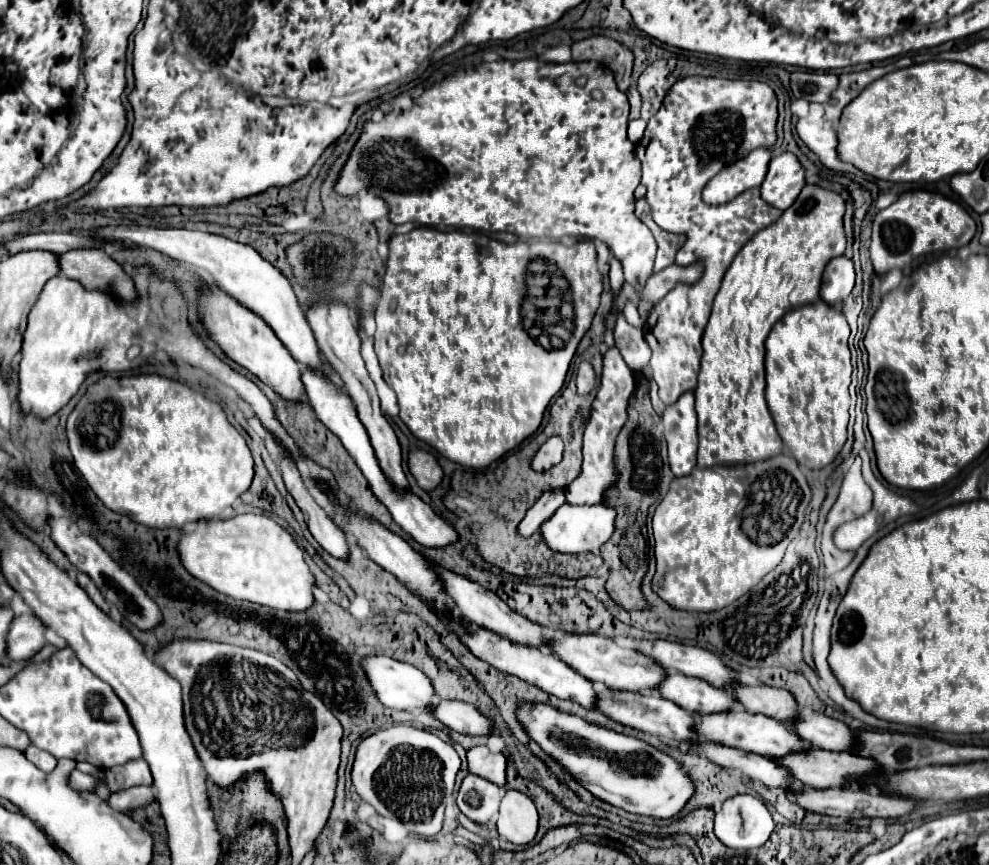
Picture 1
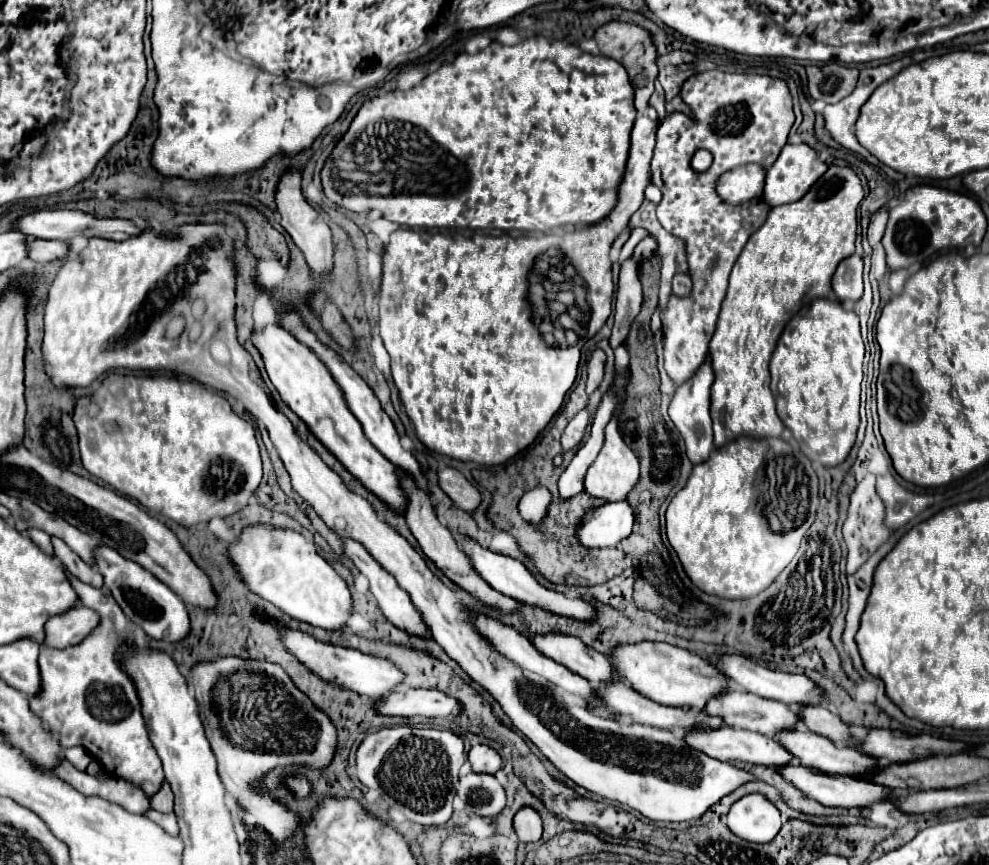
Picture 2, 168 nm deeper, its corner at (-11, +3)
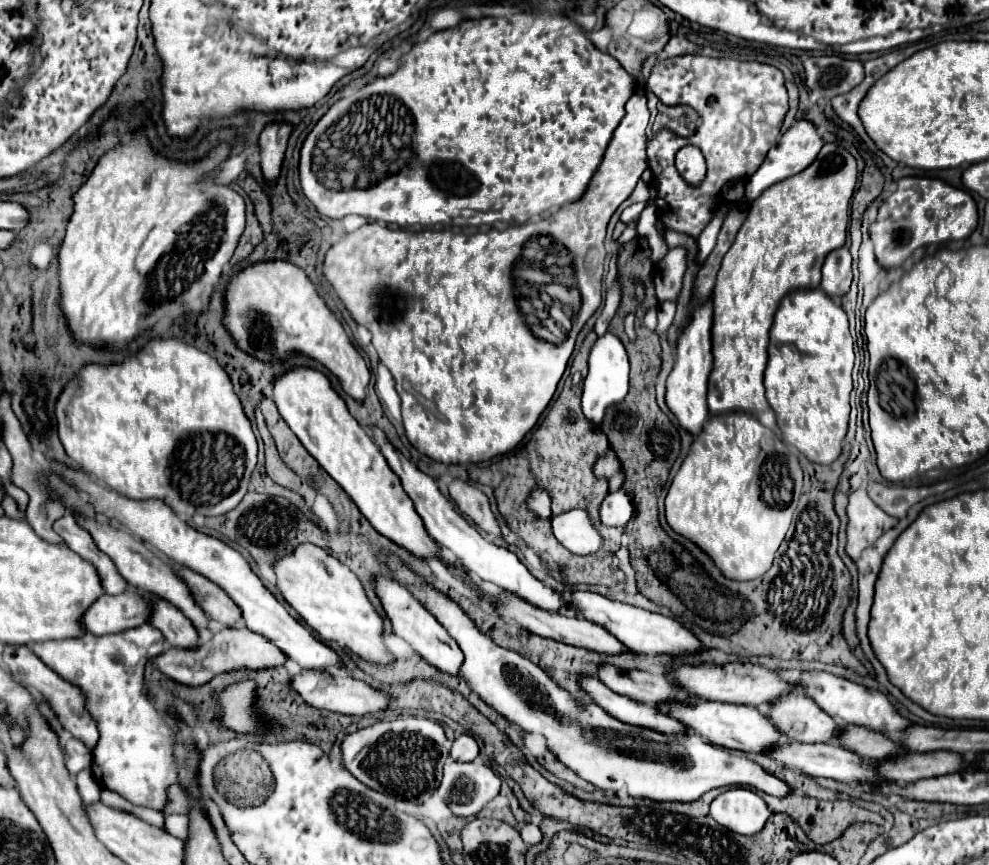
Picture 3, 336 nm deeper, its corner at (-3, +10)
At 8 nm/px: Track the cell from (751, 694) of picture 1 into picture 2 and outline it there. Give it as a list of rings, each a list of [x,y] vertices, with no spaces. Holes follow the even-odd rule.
[[[802,706],[800,710],[802,710],[802,724],[808,730],[826,736],[832,742],[842,742],[842,744],[848,744],[848,746],[854,744],[848,728],[842,724],[838,714],[830,712],[824,706]]]

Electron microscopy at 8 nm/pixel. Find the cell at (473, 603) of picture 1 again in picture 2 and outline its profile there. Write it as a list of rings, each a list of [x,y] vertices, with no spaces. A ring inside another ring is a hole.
[[[552,630],[550,634],[532,634],[530,642],[538,652],[584,676],[590,684],[608,682],[614,678],[610,660],[604,654],[590,650],[590,646],[586,646],[580,638]]]

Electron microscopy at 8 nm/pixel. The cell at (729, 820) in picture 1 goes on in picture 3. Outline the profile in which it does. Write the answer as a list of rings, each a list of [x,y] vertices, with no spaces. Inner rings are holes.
[[[736,787],[724,791],[710,803],[710,815],[728,831],[754,835],[764,827],[772,811],[754,791]]]

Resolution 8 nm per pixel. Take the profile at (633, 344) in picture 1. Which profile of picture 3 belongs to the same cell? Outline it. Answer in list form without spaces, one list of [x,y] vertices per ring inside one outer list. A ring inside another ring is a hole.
[[[612,333],[598,337],[592,351],[590,351],[590,371],[584,379],[584,391],[582,391],[582,411],[592,423],[600,423],[606,407],[610,407],[610,405],[614,405],[626,397],[626,393],[628,393],[628,371],[630,371],[628,355],[626,355],[622,341]]]

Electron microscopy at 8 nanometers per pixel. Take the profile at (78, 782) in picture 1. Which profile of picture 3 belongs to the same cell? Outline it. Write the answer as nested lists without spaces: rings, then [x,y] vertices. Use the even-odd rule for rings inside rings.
[[[168,815],[166,829],[176,837],[182,837],[182,841],[188,841],[188,815]]]

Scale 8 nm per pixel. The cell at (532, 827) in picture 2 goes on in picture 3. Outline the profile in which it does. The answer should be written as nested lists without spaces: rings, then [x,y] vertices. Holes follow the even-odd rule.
[[[526,825],[522,831],[520,831],[522,839],[528,843],[528,845],[538,845],[542,841],[542,831],[536,827],[536,825]]]

